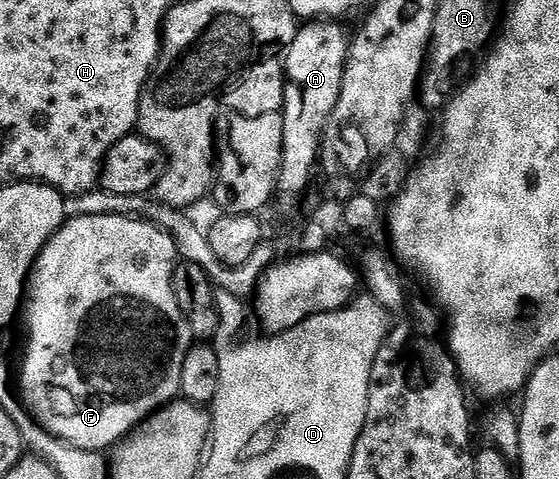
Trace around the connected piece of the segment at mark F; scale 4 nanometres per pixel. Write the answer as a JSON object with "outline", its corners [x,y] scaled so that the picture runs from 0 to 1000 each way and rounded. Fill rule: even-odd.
{"outline":[[[172,449],[170,453],[118,457],[116,468],[84,503],[84,511],[70,526],[64,545],[59,549],[59,564],[52,570],[52,589],[45,601],[45,620],[41,626],[41,666],[45,658],[45,735],[38,741],[38,791],[34,783],[34,831],[38,839],[45,843],[45,856],[59,868],[59,877],[63,877],[84,906],[93,908],[97,916],[109,916],[114,925],[125,925],[129,933],[140,933],[150,942],[188,946],[208,933],[225,908],[233,908],[236,900],[245,898],[252,881],[256,881],[265,866],[274,866],[286,850],[299,848],[301,841],[311,839],[311,835],[322,827],[324,806],[320,804],[320,787],[327,781],[327,745],[342,722],[342,701],[338,683],[331,676],[327,653],[320,645],[320,628],[313,628],[309,562],[317,555],[318,547],[320,534],[313,503],[295,480],[288,474],[279,474],[275,466],[267,466],[259,457],[236,457],[231,449]]]}

